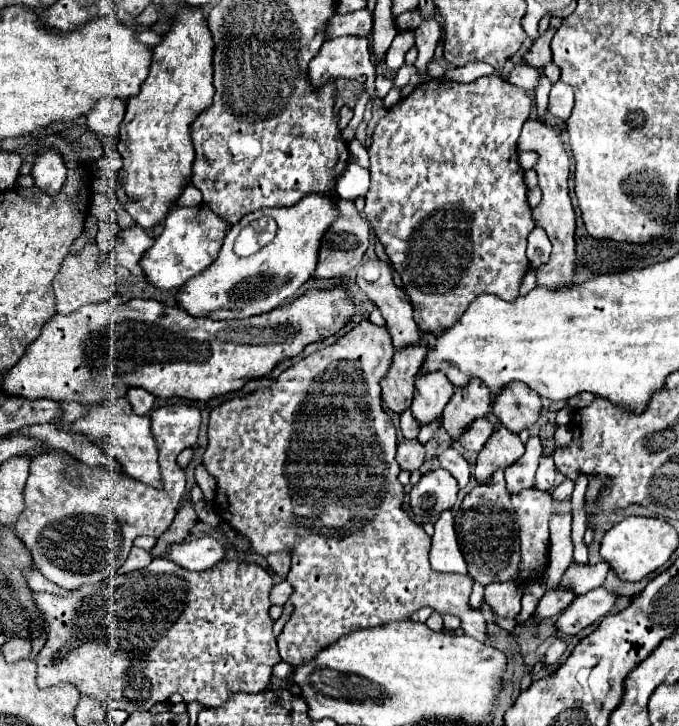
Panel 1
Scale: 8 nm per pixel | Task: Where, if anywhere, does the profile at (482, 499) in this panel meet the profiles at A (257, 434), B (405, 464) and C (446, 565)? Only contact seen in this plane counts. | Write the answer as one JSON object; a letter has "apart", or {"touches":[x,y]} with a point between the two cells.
{"A":{"touches":[470,578]},"B":"apart","C":{"touches":[458,544]}}

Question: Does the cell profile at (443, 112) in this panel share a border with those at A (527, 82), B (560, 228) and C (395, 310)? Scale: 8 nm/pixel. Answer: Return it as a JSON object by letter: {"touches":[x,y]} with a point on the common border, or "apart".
{"A":{"touches":[519,86]},"B":{"touches":[519,135]},"C":{"touches":[413,315]}}

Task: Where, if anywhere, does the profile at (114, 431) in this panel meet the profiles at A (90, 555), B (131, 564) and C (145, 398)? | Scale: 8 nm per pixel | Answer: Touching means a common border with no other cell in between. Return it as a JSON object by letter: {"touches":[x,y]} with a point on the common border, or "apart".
{"A":{"touches":[157,460]},"B":"apart","C":{"touches":[133,409]}}

